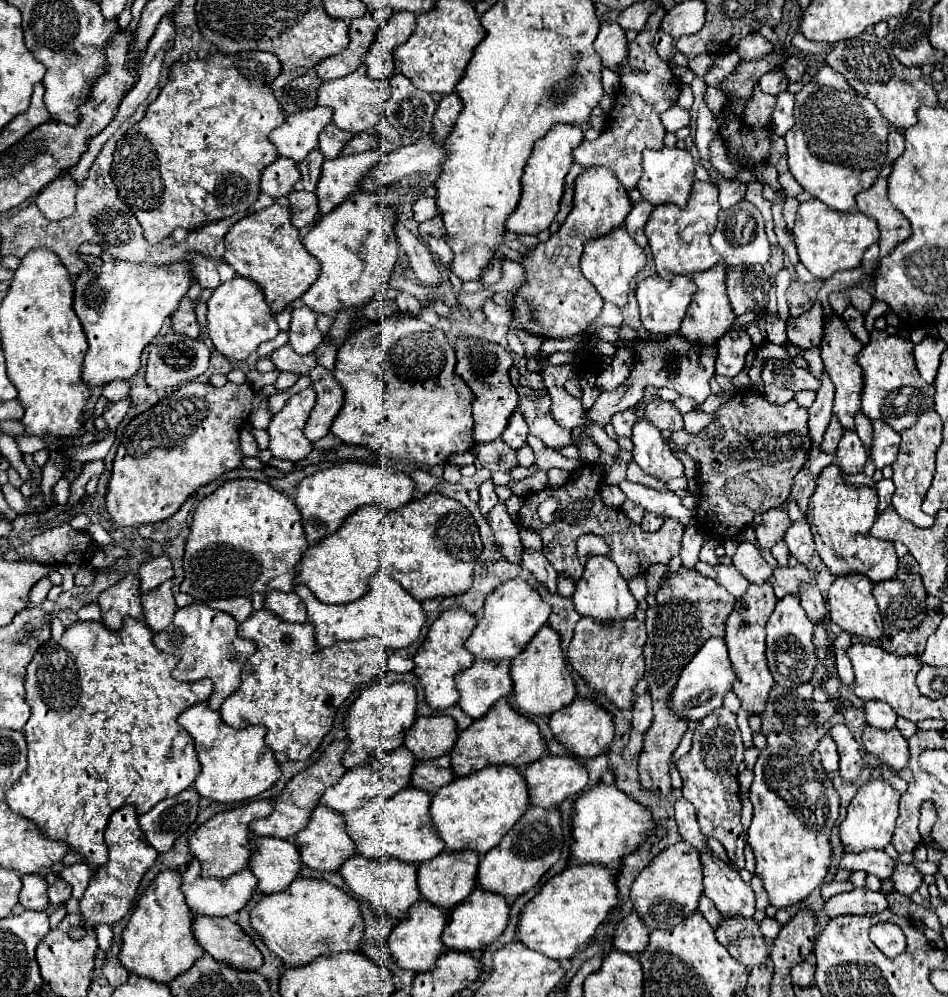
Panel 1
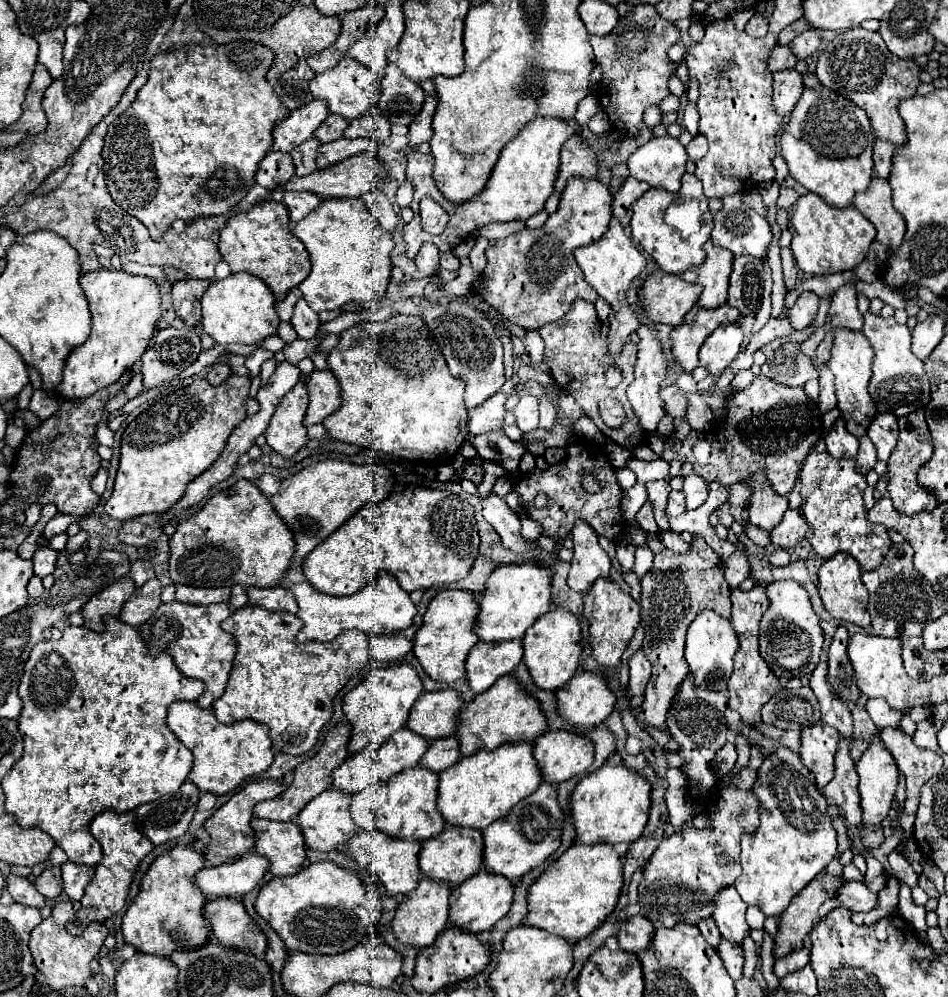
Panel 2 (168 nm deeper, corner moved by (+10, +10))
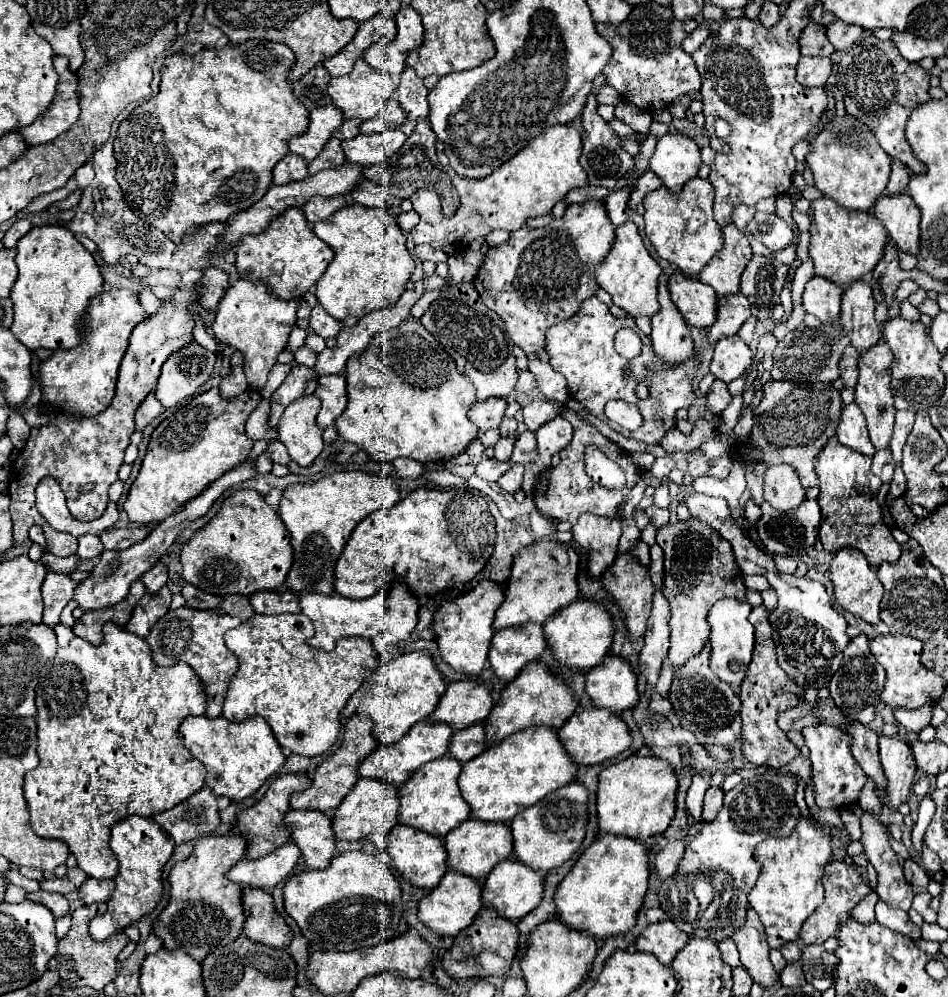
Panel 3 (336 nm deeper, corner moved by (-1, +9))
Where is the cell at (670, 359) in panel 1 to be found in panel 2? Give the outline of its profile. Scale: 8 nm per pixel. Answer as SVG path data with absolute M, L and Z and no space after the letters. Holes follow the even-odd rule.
M728 303L716 309L702 309L694 307L686 313L684 323L674 327L672 331L672 355L682 365L686 373L692 373L698 367L698 349L704 339L724 323L736 323L740 317L738 309L730 307Z

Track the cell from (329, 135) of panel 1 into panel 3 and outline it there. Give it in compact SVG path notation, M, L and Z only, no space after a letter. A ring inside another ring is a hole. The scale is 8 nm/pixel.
M357 118L345 120L345 122L333 132L333 136L339 138L339 140L351 140L351 138L355 138L355 136L359 134L359 126L361 126L361 120L357 120Z

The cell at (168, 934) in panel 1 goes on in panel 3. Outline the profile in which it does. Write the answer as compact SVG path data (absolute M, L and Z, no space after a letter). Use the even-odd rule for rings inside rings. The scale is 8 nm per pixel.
M239 834L233 836L203 836L197 840L193 852L177 862L167 880L169 880L169 904L159 914L157 920L153 920L153 934L163 940L163 948L167 950L183 950L197 962L201 962L209 952L213 952L217 946L225 946L233 942L241 930L243 930L243 908L241 908L241 888L235 882L229 882L225 878L225 872L243 858L245 854L245 838Z

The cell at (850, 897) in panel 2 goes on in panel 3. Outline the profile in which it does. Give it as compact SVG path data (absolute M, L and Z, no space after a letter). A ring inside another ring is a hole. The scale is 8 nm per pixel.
M879 900L877 906L875 906L875 920L881 926L887 926L891 930L897 930L897 932L901 932L901 934L905 934L905 936L909 936L913 940L919 940L921 938L919 926L915 926L915 924L911 926L911 920L909 920L907 912L897 910L895 906L889 906L883 900Z

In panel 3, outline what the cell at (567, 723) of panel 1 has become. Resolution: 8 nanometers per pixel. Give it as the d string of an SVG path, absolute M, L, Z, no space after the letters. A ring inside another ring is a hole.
M605 656L597 666L585 672L585 692L595 708L607 708L621 714L637 704L637 680L625 658Z

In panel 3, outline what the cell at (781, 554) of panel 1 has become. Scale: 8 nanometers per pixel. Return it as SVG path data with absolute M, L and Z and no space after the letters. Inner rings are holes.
M773 556L775 560L775 566L779 572L785 572L785 574L793 574L795 568L797 568L797 560L795 558L787 558L787 556Z

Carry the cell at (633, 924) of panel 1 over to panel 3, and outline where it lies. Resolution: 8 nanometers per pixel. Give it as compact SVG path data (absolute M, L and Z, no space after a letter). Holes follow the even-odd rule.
M671 920L649 924L635 942L635 950L653 954L661 964L669 964L677 952L687 944L689 936L681 932Z

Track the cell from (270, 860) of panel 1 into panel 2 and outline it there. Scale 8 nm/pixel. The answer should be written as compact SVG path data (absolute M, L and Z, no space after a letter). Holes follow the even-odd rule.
M254 817L250 825L256 835L256 853L270 859L272 875L294 875L304 867L306 845L298 823L278 823Z

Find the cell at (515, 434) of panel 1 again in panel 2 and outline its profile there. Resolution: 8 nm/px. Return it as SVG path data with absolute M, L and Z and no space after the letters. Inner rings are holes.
M494 393L494 397L490 397L490 401L484 401L482 405L478 405L478 409L470 411L470 421L468 421L468 429L472 435L480 435L480 433L488 433L492 429L502 429L504 427L504 403L506 403L506 395L504 393Z

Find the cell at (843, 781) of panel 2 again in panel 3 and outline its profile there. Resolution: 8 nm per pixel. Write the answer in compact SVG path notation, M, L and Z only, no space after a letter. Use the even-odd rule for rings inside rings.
M863 810L861 830L863 830L861 842L863 842L865 854L867 854L869 862L873 864L873 868L877 870L879 882L877 882L875 890L879 892L879 898L883 902L907 912L913 902L913 888L905 880L903 866L899 864L899 860L889 844L887 826L879 820L879 816L875 816L869 810Z

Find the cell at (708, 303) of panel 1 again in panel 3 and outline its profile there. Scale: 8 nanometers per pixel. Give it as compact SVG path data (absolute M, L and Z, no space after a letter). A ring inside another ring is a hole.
M733 224L723 228L723 248L717 252L713 262L701 270L699 280L713 286L717 296L733 296L739 292L739 278L751 260L753 252L747 236Z

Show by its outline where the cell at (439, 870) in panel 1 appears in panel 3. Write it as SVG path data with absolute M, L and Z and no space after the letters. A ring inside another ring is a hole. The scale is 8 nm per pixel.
M471 818L445 836L445 850L447 850L447 870L465 874L473 880L483 880L485 874L489 874L489 870L493 870L497 862L509 858L513 850L513 838L507 824L481 822Z

